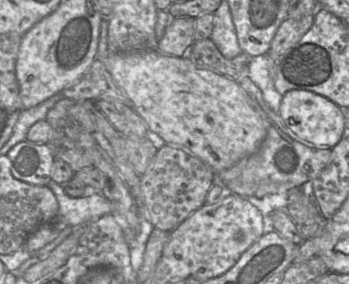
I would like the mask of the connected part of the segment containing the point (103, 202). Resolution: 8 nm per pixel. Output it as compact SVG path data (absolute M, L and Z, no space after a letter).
M51 181L47 187L54 193L59 204L59 215L55 225L62 224L76 228L115 212L114 204L101 192L87 197L73 198L65 193L61 184Z

